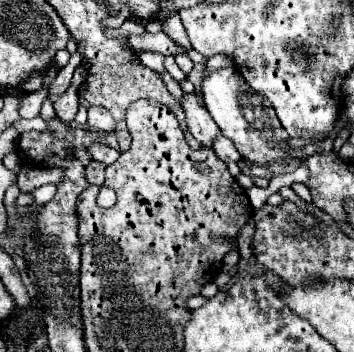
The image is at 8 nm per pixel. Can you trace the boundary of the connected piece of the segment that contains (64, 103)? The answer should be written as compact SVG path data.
M76 68L70 88L54 102L56 116L58 116L64 124L70 124L70 122L74 120L76 112L78 112L78 86L80 86L80 82L84 82L84 70L82 70L82 68Z

